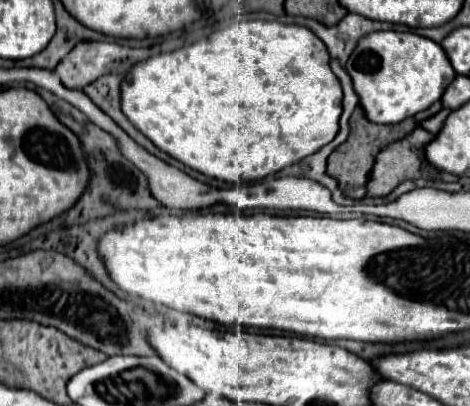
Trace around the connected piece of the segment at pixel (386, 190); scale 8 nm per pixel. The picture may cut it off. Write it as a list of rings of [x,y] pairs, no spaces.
[[[416,128],[412,134],[408,134],[406,138],[392,142],[388,148],[384,148],[378,156],[376,156],[376,164],[370,172],[370,180],[368,180],[368,196],[388,196],[400,182],[404,180],[416,180],[422,176],[422,158],[424,158],[424,178],[436,178],[440,174],[440,170],[436,170],[424,156],[424,146],[428,142],[432,142],[434,136],[430,132],[426,132],[424,128]]]

